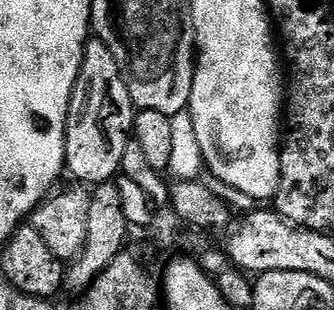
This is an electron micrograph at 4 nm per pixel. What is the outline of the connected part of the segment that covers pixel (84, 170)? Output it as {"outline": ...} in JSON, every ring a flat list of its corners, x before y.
{"outline":[[89,38,84,47,84,60,70,97,68,124,64,134,64,161,67,174,81,184,99,185,115,180,121,174,122,153,130,142,132,123,137,110,132,105,130,89,120,75,114,53,101,39]]}

